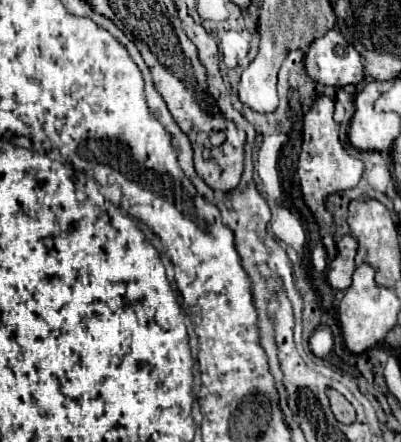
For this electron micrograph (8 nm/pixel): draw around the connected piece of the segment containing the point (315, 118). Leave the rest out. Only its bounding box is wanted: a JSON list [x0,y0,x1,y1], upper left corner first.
[298,95,364,261]

